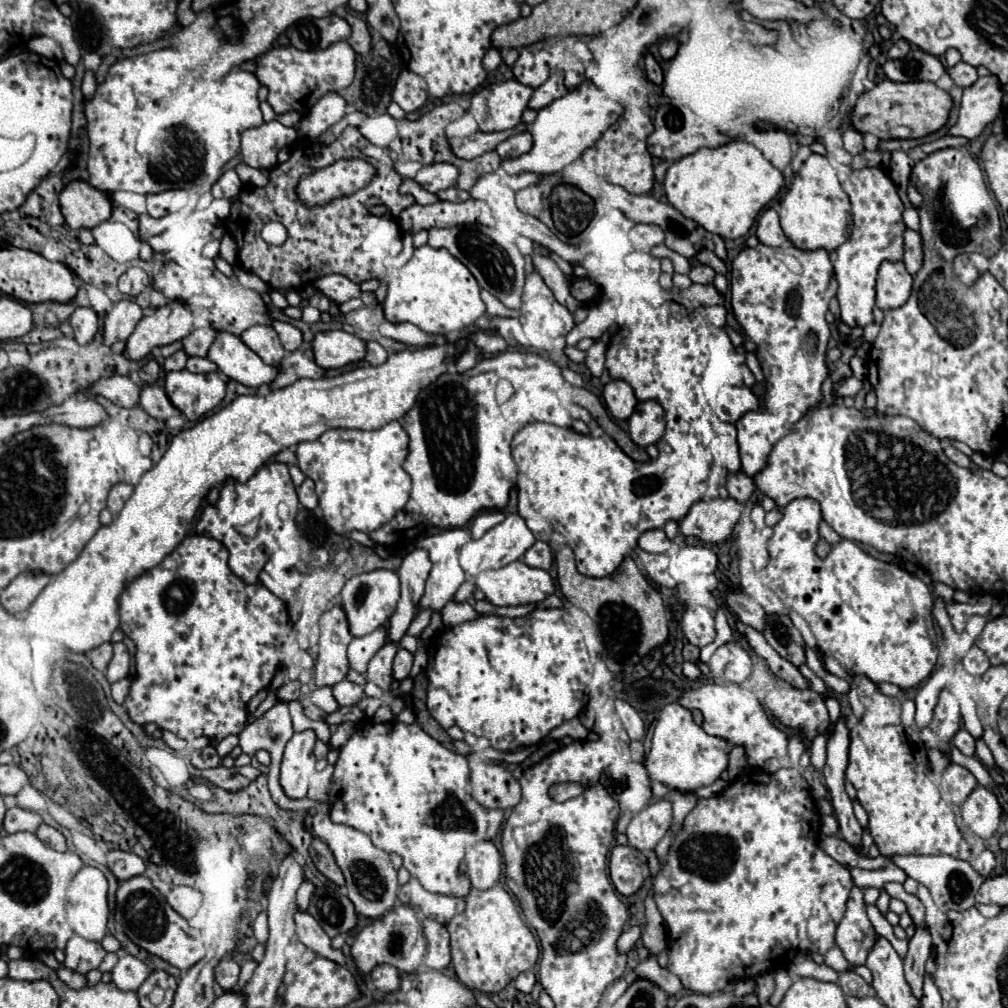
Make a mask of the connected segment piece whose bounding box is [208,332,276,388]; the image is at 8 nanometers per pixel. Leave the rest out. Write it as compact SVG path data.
M218 332L208 358L218 364L218 368L230 378L244 386L258 388L262 384L272 384L276 378L276 366L264 364L258 354L254 354L240 336L230 332Z

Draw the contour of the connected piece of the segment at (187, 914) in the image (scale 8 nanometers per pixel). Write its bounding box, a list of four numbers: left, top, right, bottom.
[166,886,202,920]

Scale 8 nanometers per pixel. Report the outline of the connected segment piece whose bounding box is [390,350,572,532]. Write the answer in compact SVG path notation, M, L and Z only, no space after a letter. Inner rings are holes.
M500 352L496 358L484 358L476 368L458 374L444 372L428 388L420 392L412 410L404 416L404 430L410 436L408 456L404 460L404 470L412 478L412 494L408 504L402 508L400 518L394 518L390 526L392 532L412 528L416 524L438 526L438 528L462 528L482 510L502 510L508 504L510 488L516 486L518 468L510 454L510 442L514 434L530 422L548 422L554 426L572 426L572 416L560 406L554 382L563 381L562 370L554 360L530 352ZM500 378L506 378L514 386L514 394L508 402L498 404L494 390Z

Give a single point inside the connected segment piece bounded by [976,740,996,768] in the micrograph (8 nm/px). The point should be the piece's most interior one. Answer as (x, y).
(982, 752)

